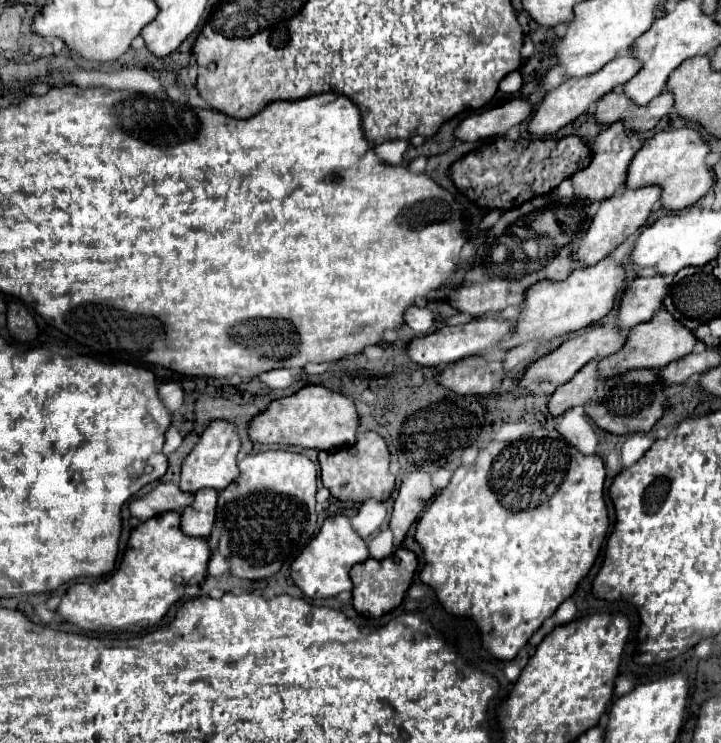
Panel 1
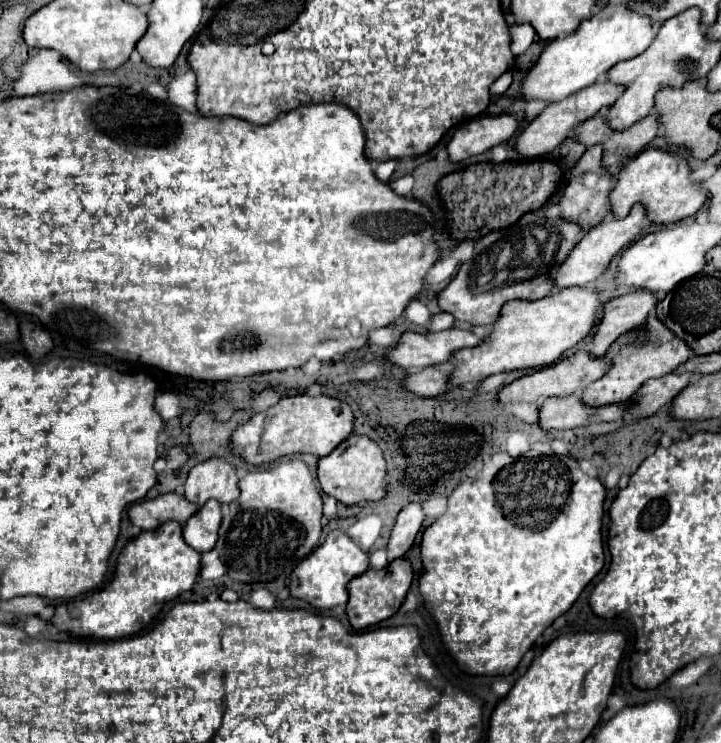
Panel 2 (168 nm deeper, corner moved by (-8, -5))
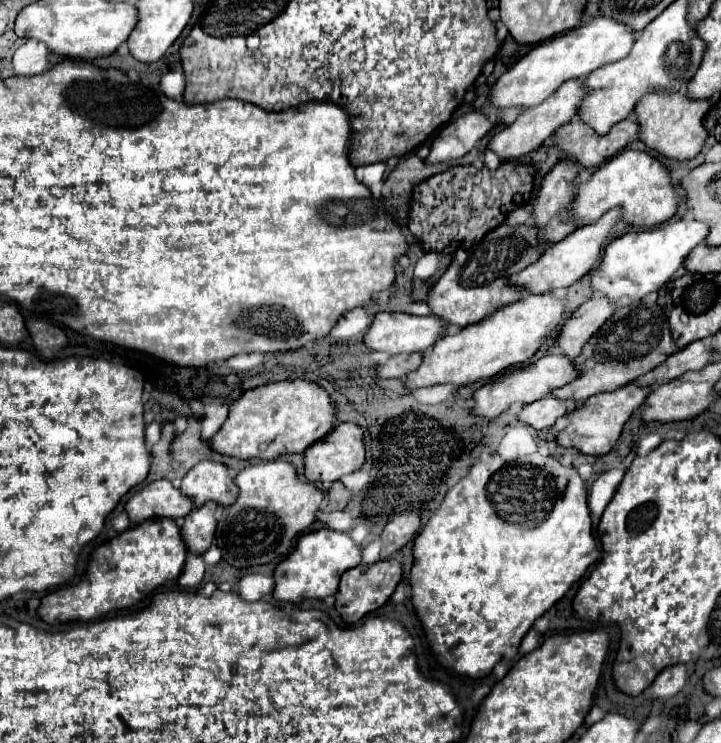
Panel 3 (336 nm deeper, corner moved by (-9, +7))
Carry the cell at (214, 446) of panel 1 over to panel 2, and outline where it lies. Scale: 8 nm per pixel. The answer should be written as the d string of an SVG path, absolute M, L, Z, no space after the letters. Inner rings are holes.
M210 458L190 470L184 488L186 500L194 502L198 508L212 498L220 504L230 504L238 500L236 468L222 458Z

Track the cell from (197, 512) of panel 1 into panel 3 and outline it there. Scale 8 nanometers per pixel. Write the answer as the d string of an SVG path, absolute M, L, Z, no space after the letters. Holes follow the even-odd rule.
M207 502L201 508L193 508L193 512L185 516L181 526L181 536L191 554L203 554L211 546L217 528L215 510L217 504Z

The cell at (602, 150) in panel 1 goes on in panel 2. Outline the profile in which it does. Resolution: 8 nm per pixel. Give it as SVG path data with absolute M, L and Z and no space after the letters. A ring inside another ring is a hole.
M590 146L584 156L578 160L578 164L570 170L568 182L560 194L560 218L564 218L566 222L574 222L578 224L582 230L590 230L596 224L600 224L608 214L608 192L614 184L614 178L610 174L604 174L602 170L602 146Z

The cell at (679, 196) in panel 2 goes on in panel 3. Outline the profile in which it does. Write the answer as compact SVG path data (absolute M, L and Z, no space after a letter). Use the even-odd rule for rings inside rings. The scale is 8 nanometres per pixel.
M623 150L605 162L587 182L579 184L573 212L579 226L585 226L615 206L623 208L623 220L633 226L657 226L669 220L679 206L679 192L671 182L669 168L645 150Z

